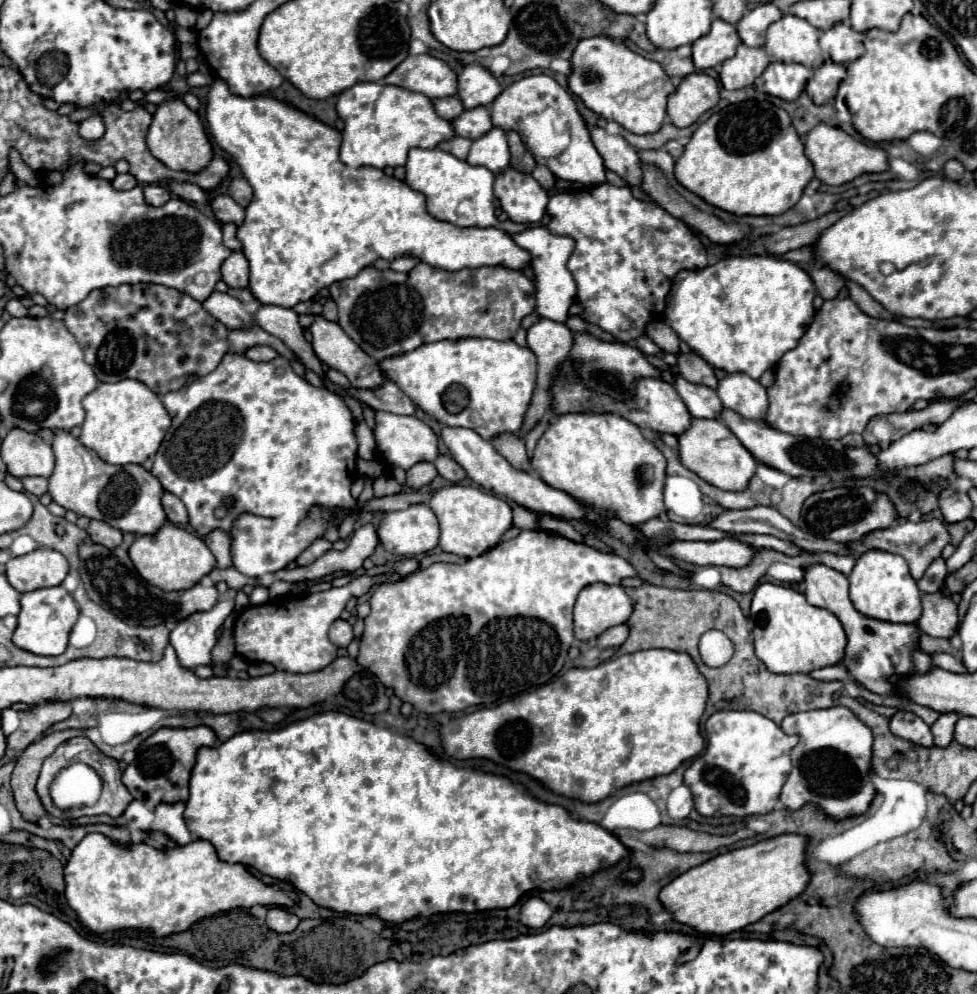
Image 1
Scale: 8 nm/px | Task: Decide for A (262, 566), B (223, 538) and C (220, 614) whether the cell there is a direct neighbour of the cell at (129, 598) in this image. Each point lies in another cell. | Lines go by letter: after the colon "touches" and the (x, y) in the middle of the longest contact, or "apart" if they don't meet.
A: apart
B: apart
C: touches (197, 612)

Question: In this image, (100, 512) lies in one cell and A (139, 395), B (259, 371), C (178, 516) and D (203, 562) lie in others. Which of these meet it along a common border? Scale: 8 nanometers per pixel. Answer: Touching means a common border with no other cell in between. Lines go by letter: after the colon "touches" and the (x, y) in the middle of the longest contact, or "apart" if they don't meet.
A: touches (103, 459)
B: touches (158, 480)
C: touches (163, 507)
D: touches (152, 534)

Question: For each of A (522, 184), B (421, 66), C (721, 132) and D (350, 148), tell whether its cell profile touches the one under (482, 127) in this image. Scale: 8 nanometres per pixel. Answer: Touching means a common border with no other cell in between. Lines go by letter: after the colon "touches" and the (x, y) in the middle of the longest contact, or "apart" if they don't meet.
A: apart
B: apart
C: apart
D: touches (453, 128)

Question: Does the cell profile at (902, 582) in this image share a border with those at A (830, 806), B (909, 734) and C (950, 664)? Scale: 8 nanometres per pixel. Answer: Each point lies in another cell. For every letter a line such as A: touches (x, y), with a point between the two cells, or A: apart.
A: apart
B: apart
C: apart

